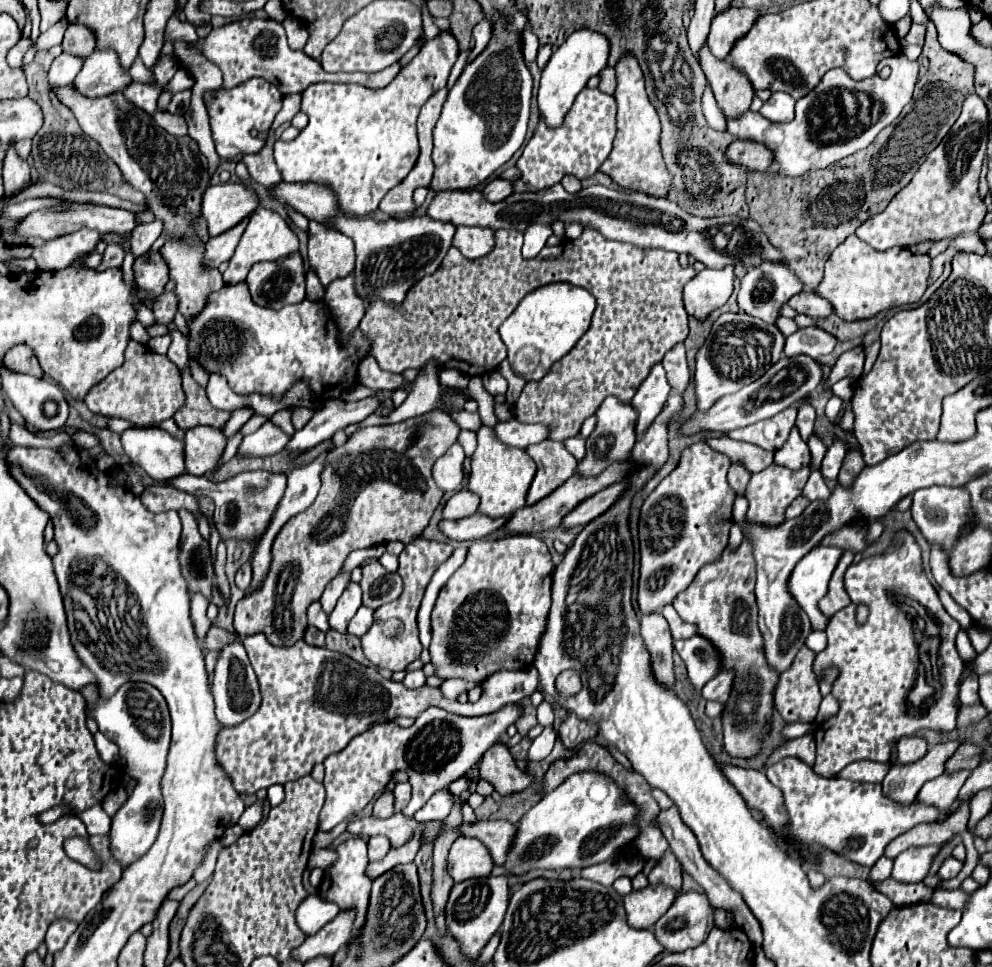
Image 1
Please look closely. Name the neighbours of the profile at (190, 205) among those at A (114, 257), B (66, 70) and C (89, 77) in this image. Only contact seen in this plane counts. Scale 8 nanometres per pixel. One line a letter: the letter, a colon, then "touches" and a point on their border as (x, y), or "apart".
A: apart
B: touches (61, 84)
C: touches (93, 96)

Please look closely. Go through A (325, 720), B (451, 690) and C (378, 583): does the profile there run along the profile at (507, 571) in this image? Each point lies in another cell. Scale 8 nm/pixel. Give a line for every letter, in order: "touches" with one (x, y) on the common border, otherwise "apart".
A: touches (506, 670)
B: touches (463, 678)
C: apart

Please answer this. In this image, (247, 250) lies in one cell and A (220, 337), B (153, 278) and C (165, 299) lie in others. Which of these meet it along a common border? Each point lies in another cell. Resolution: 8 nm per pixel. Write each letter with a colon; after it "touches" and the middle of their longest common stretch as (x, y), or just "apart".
A: touches (234, 283)
B: apart
C: apart

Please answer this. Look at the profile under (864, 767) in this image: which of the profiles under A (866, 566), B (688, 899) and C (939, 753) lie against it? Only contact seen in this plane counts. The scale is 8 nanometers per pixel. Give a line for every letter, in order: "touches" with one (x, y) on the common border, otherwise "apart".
A: touches (863, 759)
B: apart
C: touches (886, 773)

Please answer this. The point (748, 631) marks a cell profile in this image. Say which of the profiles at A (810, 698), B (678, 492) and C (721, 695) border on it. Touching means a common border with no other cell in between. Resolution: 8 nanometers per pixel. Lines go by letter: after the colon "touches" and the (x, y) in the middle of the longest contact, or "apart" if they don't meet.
A: touches (774, 691)
B: touches (697, 572)
C: touches (731, 684)

